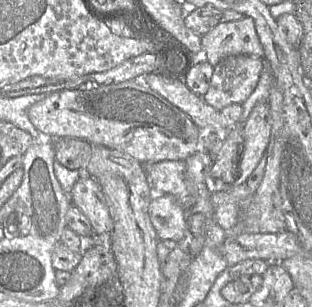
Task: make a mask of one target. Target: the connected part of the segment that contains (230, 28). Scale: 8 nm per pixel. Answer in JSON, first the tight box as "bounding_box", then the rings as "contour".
{"bounding_box":[201,16,264,66],"contour":[[[245,16],[240,21],[221,23],[201,36],[202,49],[212,66],[229,56],[249,55],[264,58],[254,20]]]}

